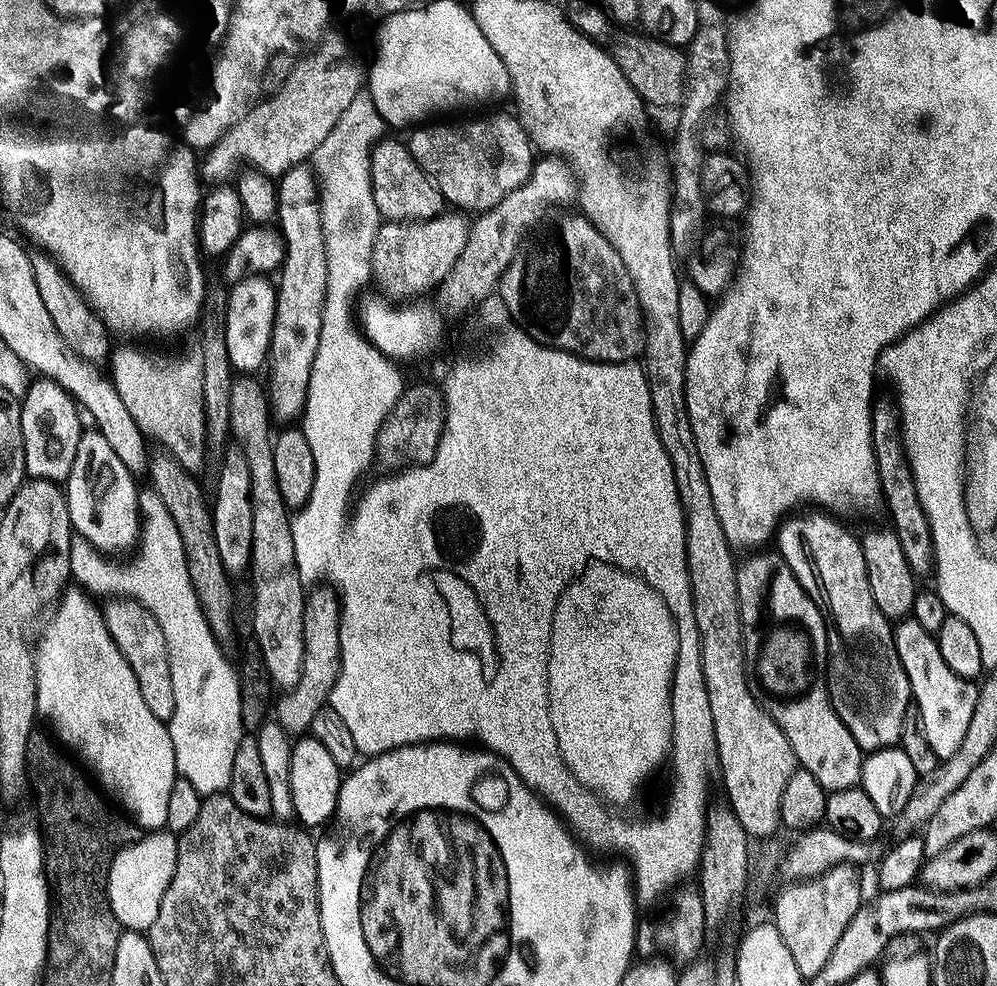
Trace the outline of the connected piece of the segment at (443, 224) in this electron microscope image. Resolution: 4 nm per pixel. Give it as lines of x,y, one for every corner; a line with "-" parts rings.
445,210
429,220
389,220
381,223
372,243
372,280
380,287
377,289
389,297
408,302
423,297
427,288
439,288
466,246
469,227
469,217
460,210

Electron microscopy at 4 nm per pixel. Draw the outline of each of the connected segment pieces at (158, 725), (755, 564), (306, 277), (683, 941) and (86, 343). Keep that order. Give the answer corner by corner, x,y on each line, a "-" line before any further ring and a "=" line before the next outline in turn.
83,590
65,591
55,605
54,611
47,617
48,625
40,636
40,641
35,641
36,653
36,710
41,717
44,716
52,723
54,731
60,735
59,743
65,749
73,748
78,755
82,756
97,772
103,786
124,806
123,811
131,816
131,819
141,828
147,831
157,831
164,828
167,817
167,801
170,798
171,787
177,780
176,751
172,745
172,739
168,733
165,721
154,718
150,706
146,706
146,698
142,698
142,690
138,686
138,678
134,678
134,670
126,662
126,658
118,650
114,638
110,638
110,630
106,630
106,622
101,605
88,592
=
756,550
751,554
745,555
748,557
746,557
744,561
742,559
739,561
736,570
738,606
740,607
742,638
744,639
744,673
748,675
748,689
755,694
756,701
764,707
766,714
770,714
770,718
774,718
774,722
780,727
782,734
786,734
786,742
790,742
790,750
794,750
797,765
806,770
810,770
810,774
814,774
814,778
818,778
818,782
822,782
825,792
831,793
857,787
860,783
865,753
858,746
858,742
854,742
854,734
850,734
850,730
846,730
842,718
836,713
836,707
832,705
830,699
830,689
826,679
826,673
830,667
830,628
826,623
826,617
824,613
820,611
820,607
806,594
806,590
802,590
798,578
792,573
790,566
785,560
782,559
779,551
764,551
768,550
=
307,163
286,170
276,184
278,205
278,231
284,237
284,262
278,269
276,285
276,309
274,330
268,347
266,373
266,403
273,421
281,420
284,426
299,421
304,415
306,394
310,386
310,370
314,370
314,358
318,358
318,338
322,338
322,310
326,306
326,246
320,217
318,177
=
677,887
666,899
666,904
662,905
656,913
652,912
646,916
641,915
636,925
636,938
635,938
635,953
642,958
650,958
654,955
664,953
667,959
677,967
684,967
691,964
692,961
699,959
704,942
706,940
706,927
708,921
705,918
705,907
702,906
702,898
699,891
695,888
680,888
=
43,250
31,253
35,283
38,285
38,294
54,322
54,330
62,334
66,346
74,350
86,362
97,366
103,365
112,355
112,344
108,342
110,330
104,325
103,320
97,316
95,310
88,305
87,298
77,290
74,282
60,269
60,265

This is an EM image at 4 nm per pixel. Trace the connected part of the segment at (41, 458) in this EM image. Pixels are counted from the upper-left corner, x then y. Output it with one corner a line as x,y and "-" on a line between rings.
36,378
28,384
20,402
24,471
33,480
49,480
63,485
74,466
82,429
78,424
77,402
58,382

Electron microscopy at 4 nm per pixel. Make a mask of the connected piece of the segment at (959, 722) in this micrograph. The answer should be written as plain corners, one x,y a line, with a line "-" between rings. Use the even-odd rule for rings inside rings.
905,618
895,625
894,646
910,682
914,706
920,711
926,742
930,742
930,750
934,750
937,761
950,758
950,754
962,746
962,738
966,738
966,726
970,726
980,689
973,681
954,674
954,670
946,666
935,635
922,630
916,620

